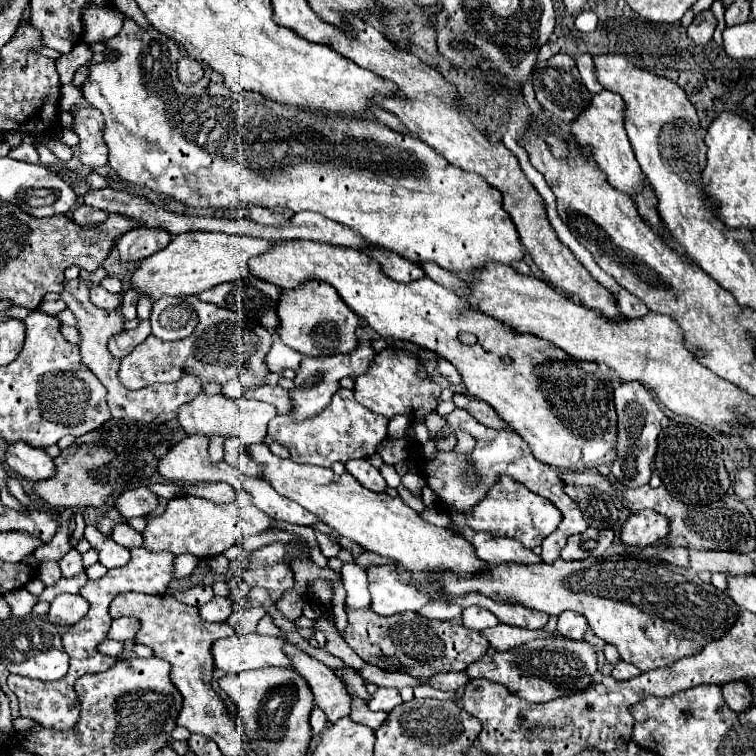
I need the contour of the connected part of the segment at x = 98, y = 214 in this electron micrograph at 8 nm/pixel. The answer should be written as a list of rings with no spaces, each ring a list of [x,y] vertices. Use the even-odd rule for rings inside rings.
[[[81,205],[79,209],[73,211],[73,221],[77,225],[95,225],[95,223],[103,223],[109,215],[103,213],[103,211],[95,211],[93,207],[87,207],[87,205]]]

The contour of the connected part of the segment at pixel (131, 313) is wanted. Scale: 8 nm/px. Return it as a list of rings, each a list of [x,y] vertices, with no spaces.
[[[127,289],[121,293],[121,313],[125,319],[137,317],[137,301],[139,301],[139,295],[135,295],[135,291]]]

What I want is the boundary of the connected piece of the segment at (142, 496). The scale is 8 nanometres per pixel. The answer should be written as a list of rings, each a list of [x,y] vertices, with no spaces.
[[[139,487],[139,489],[129,489],[121,493],[115,505],[121,511],[121,515],[125,515],[127,519],[147,517],[159,507],[159,497],[149,487]]]

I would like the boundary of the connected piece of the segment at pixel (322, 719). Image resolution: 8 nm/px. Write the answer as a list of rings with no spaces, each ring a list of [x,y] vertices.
[[[313,707],[309,723],[311,723],[311,733],[313,733],[313,735],[321,735],[321,733],[327,729],[327,717],[325,717],[323,711],[319,711],[317,707]]]

